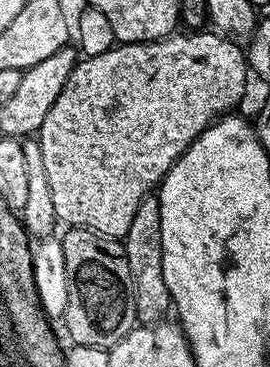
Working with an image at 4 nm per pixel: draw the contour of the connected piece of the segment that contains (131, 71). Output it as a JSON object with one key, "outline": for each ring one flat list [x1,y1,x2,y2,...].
{"outline":[[191,31,188,37,178,37,178,35,172,35,169,37,161,37,158,41,141,41,138,43,119,43,116,44,114,49,105,51,105,55,93,55,92,57,83,57,75,66,75,70,69,75,69,79,65,83,65,87,61,87,61,95,57,95,57,99,53,103,53,107,49,107,49,115,45,115,45,123,41,123,41,127,37,130,37,140,41,147,41,159,45,159,45,179,49,179,49,191,53,195,53,211,55,212,56,218,60,222,64,221,64,226,67,227,78,227,81,229,92,229,97,231,101,235,106,237,114,237,116,239,122,239,126,237,129,231,129,223,133,223,133,215,137,215,137,207,140,203,145,200,146,197,162,182,163,178,166,177,168,171,172,169,179,156,181,156,195,140,203,134,207,128,216,121,220,120,224,115,230,114,231,109,239,100,243,97,243,92,247,89,247,75,249,77,249,68,247,61,247,54,242,48,240,50,234,45,230,36,224,35,218,31,210,31,211,33,195,33,199,31]]}

